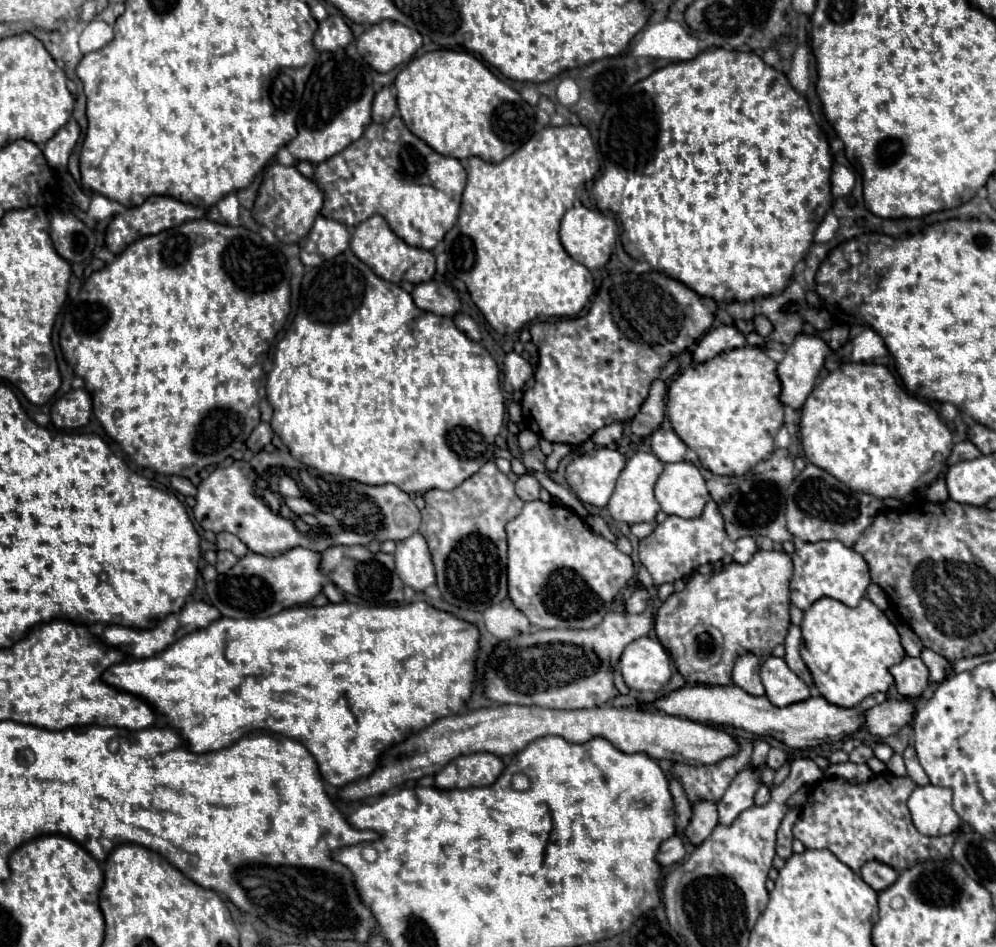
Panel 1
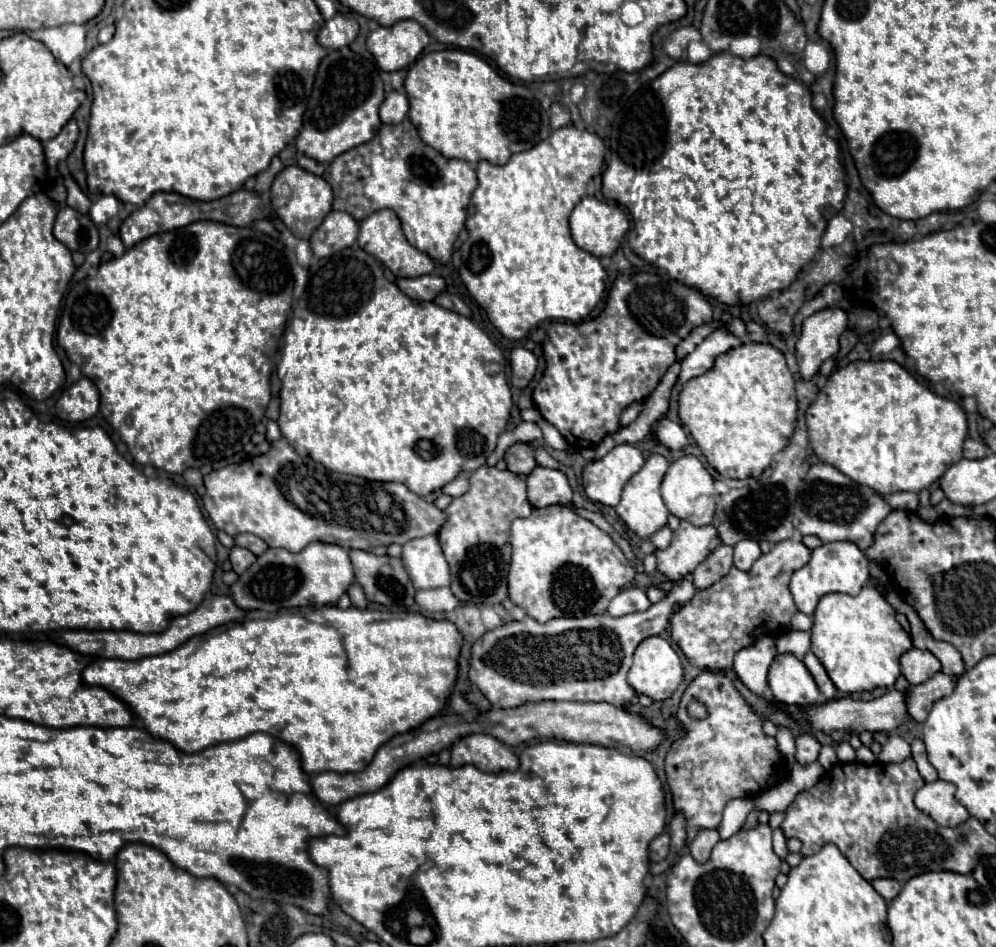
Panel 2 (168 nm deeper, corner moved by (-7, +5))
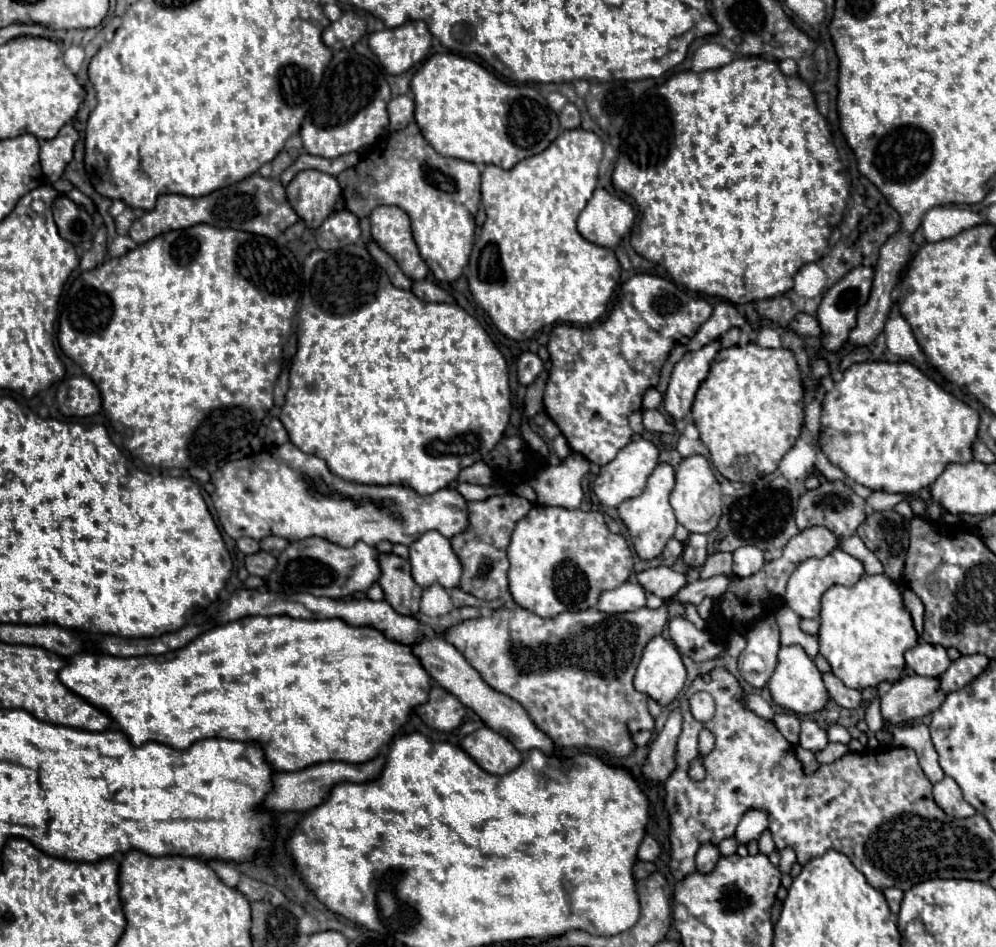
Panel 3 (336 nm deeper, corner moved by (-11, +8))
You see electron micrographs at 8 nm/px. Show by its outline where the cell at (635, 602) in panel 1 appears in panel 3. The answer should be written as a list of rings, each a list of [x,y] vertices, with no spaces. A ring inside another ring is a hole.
[[[625,582],[619,588],[607,590],[605,594],[601,594],[597,608],[601,612],[621,614],[621,612],[635,612],[635,610],[643,608],[645,602],[647,602],[647,598],[645,598],[645,590],[641,588],[641,584]]]

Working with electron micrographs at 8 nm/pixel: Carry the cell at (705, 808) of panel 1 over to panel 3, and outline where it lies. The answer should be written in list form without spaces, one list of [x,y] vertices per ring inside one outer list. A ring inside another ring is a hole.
[[[711,842],[701,844],[701,848],[697,850],[697,870],[707,874],[709,870],[713,870],[719,856],[721,856],[721,852],[719,852],[719,848],[715,844],[711,844]]]

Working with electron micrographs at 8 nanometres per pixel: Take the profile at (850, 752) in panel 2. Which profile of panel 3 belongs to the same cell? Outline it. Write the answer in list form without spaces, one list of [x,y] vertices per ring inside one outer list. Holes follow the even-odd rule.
[[[829,742],[829,746],[825,750],[821,750],[821,754],[817,754],[817,760],[821,764],[827,764],[827,762],[835,762],[837,758],[845,756],[849,752],[849,746],[845,744],[839,744],[839,742]]]

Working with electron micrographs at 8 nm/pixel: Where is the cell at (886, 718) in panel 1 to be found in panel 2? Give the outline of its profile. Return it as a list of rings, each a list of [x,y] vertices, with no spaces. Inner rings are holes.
[[[939,671],[929,681],[915,685],[907,691],[907,711],[913,721],[925,721],[933,703],[941,697],[953,693],[955,689],[955,677]]]

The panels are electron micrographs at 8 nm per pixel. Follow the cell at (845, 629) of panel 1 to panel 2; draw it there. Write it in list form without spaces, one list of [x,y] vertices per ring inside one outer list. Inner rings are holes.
[[[865,585],[855,597],[829,593],[819,599],[813,615],[811,651],[819,657],[841,693],[893,687],[899,677],[899,657],[911,647],[911,637],[895,619],[895,609],[875,587]]]

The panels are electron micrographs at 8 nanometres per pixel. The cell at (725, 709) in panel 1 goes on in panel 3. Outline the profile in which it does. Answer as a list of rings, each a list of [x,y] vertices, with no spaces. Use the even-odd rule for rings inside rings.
[[[913,674],[893,682],[889,692],[881,696],[881,716],[887,724],[897,726],[923,718],[937,710],[943,700],[945,694],[937,690],[937,678],[921,678]]]

